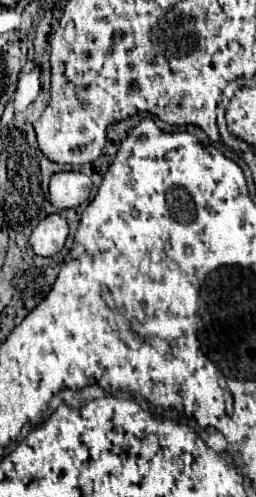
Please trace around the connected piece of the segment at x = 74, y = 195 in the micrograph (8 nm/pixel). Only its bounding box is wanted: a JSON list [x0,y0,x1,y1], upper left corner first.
[49,171,91,209]

